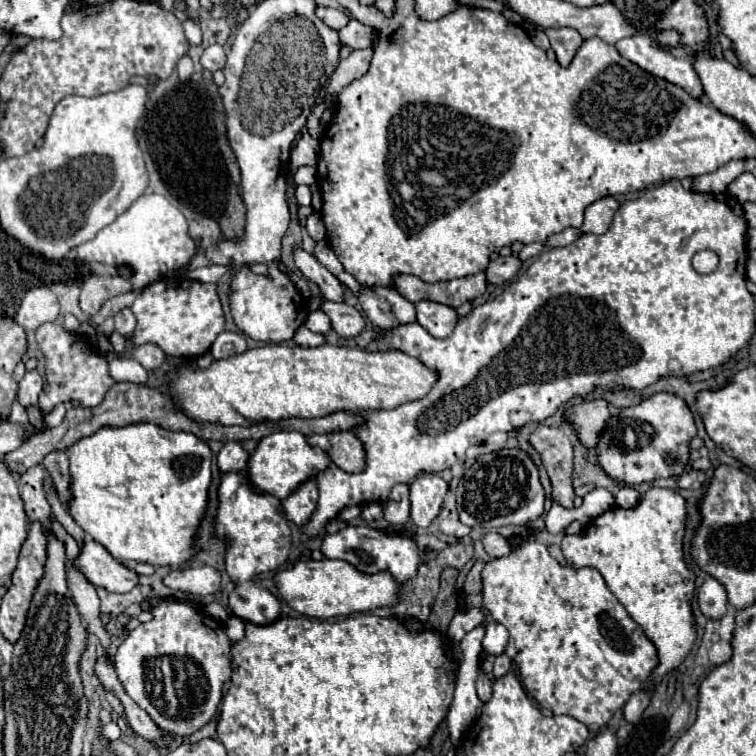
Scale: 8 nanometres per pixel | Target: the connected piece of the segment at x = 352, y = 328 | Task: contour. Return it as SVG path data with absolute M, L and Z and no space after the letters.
M323 300L321 310L331 318L333 330L343 338L357 336L365 326L365 318L353 306L345 304L345 302L327 302L327 300Z

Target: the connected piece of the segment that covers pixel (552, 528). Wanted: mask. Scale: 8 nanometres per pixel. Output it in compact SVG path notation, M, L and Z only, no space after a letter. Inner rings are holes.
M553 504L551 510L549 510L547 516L545 516L547 532L551 532L551 534L561 534L561 532L573 522L573 520L571 520L571 512L573 512L573 510L563 508L561 504Z

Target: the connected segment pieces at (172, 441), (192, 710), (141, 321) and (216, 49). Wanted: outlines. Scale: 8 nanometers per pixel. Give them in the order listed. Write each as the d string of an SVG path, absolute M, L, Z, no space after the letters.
M139 422L139 424L127 424L127 426L119 426L119 428L103 426L95 434L79 438L75 444L71 444L65 450L65 454L69 458L69 474L71 474L71 484L69 484L71 500L65 502L65 510L85 530L85 534L89 534L93 540L103 544L113 558L149 562L153 566L179 566L193 556L193 534L195 534L195 528L199 526L199 520L205 512L207 488L211 482L211 450L203 440L199 440L191 432L169 432L169 430L163 430L155 424Z
M165 598L151 608L153 620L139 624L119 644L115 670L127 694L151 716L165 734L191 736L207 724L223 698L223 686L231 676L229 638L225 628L197 612L189 602Z
M163 278L143 288L137 294L131 310L137 318L137 326L133 334L125 338L127 348L139 348L151 342L167 356L199 358L209 352L215 338L225 330L225 314L217 296L217 284Z
M213 44L213 46L205 48L199 62L201 62L201 66L203 66L205 70L211 70L211 72L223 70L223 66L225 66L225 50L223 50L223 46Z

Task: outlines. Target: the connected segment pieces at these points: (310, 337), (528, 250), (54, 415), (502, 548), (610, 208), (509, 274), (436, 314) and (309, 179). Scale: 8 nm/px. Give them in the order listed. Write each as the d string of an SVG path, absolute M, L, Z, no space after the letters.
M301 326L301 328L295 332L293 342L299 344L299 346L323 346L323 344L327 344L325 336L321 336L321 334L313 334L313 332L307 330L305 326Z
M534 242L531 244L524 245L522 250L519 252L519 258L521 261L526 261L529 258L539 255L543 251L543 244Z
M59 404L59 406L55 406L53 410L49 410L47 414L43 414L43 420L45 420L45 424L49 426L49 428L53 428L53 426L59 426L61 424L61 420L63 420L63 416L65 416L65 404Z
M489 532L483 536L483 546L485 546L485 552L491 556L491 558L503 558L511 552L509 548L509 542L499 534L499 532Z
M605 196L585 210L585 220L581 226L581 232L591 234L605 234L611 226L611 220L615 216L615 210L619 210L619 202L613 196Z
M499 256L497 260L491 260L491 264L485 270L487 282L489 284L503 284L517 274L519 266L521 266L521 262L517 256Z
M417 302L417 322L435 338L449 338L459 320L457 310L439 302Z
M301 166L295 174L293 174L295 184L315 184L317 182L317 168L313 166Z

